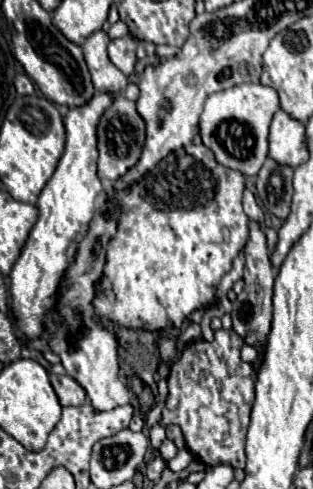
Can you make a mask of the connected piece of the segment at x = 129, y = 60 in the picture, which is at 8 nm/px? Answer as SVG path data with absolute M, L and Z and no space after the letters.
M128 34L124 38L116 38L108 46L108 56L110 56L112 64L126 76L130 76L134 72L134 66L138 60L136 48L138 48L138 40L132 34Z

